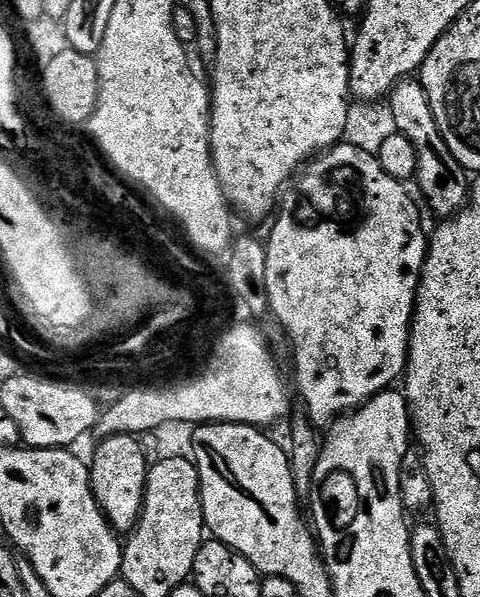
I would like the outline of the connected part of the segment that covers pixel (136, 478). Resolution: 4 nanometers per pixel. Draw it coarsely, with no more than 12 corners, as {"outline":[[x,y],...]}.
{"outline":[[108,435],[90,487],[115,532],[134,530],[148,470],[133,435]]}

